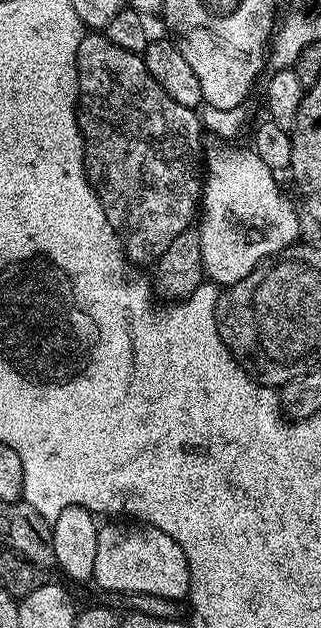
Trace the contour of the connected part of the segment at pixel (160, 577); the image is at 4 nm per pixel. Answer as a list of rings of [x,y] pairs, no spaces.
[[[113,520],[110,526],[102,525],[97,531],[97,543],[95,544],[95,572],[92,581],[97,582],[97,586],[101,590],[110,590],[113,594],[150,594],[153,598],[182,598],[184,599],[189,592],[189,565],[187,564],[187,556],[183,552],[183,548],[179,544],[175,544],[175,540],[171,540],[171,536],[167,536],[167,532],[163,532],[159,528],[148,524],[138,524],[133,520],[124,520],[125,522],[117,522],[121,520]]]

